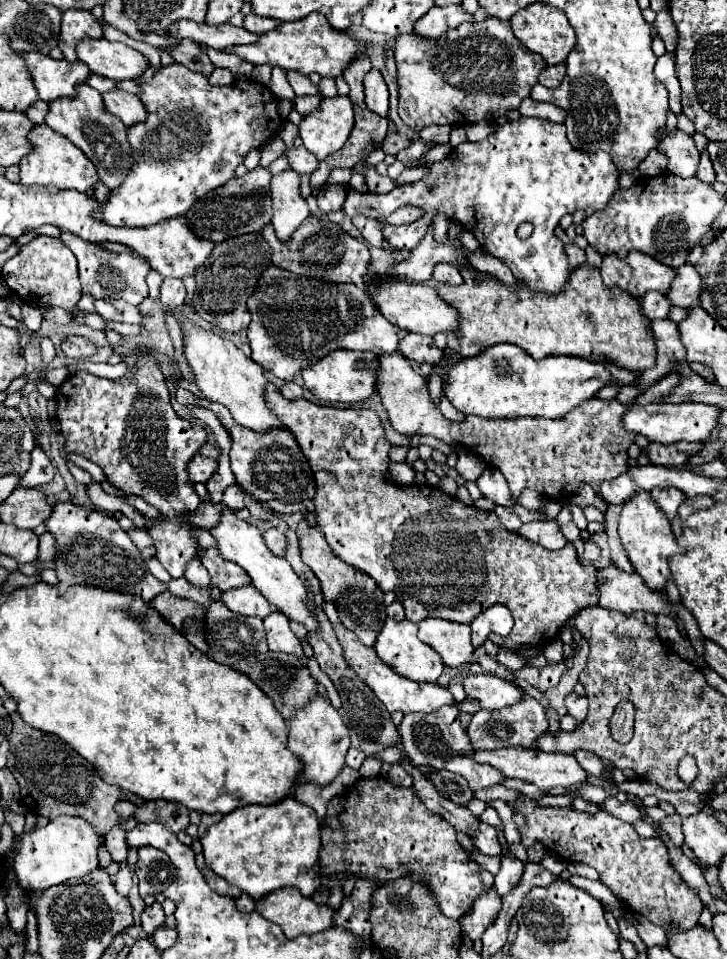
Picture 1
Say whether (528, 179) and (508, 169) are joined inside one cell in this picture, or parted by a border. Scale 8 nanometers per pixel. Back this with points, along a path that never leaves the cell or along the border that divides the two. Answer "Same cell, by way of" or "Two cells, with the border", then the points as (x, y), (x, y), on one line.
Same cell, by way of (517, 173)

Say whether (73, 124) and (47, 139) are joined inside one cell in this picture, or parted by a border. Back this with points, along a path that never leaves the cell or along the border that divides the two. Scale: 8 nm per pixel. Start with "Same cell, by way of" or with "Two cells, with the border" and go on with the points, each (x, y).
Two cells, with the border (45, 124), (54, 131), (61, 133), (65, 138), (68, 138), (78, 149), (81, 149), (81, 152), (84, 152), (84, 155), (96, 167), (99, 179)

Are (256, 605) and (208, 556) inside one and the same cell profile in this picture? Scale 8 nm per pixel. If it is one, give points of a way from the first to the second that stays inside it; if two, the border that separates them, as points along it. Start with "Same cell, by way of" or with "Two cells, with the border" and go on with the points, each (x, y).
Two cells, with the border (223, 592), (229, 591), (230, 589), (245, 587), (246, 585), (251, 584)

